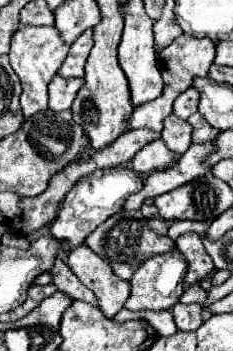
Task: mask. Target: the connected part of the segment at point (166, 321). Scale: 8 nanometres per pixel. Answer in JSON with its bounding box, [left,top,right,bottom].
[112,309,178,335]

